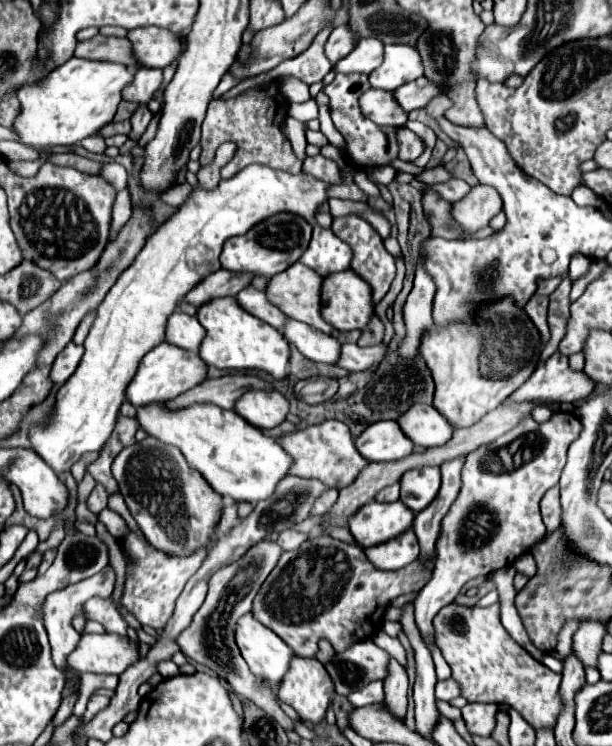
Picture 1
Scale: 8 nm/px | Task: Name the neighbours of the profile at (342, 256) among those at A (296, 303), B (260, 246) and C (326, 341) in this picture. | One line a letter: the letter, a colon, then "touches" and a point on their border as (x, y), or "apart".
A: touches (310, 268)
B: touches (308, 243)
C: apart

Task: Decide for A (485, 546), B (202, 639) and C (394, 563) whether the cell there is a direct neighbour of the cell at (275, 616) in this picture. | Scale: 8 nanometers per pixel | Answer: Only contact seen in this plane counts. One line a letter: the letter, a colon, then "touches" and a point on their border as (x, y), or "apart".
A: touches (430, 577)
B: touches (265, 580)
C: touches (385, 569)

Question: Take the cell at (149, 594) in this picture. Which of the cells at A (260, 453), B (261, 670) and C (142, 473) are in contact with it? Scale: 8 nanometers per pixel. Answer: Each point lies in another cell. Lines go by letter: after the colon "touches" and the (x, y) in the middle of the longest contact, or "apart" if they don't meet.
A: touches (232, 500)
B: apart
C: touches (195, 550)

